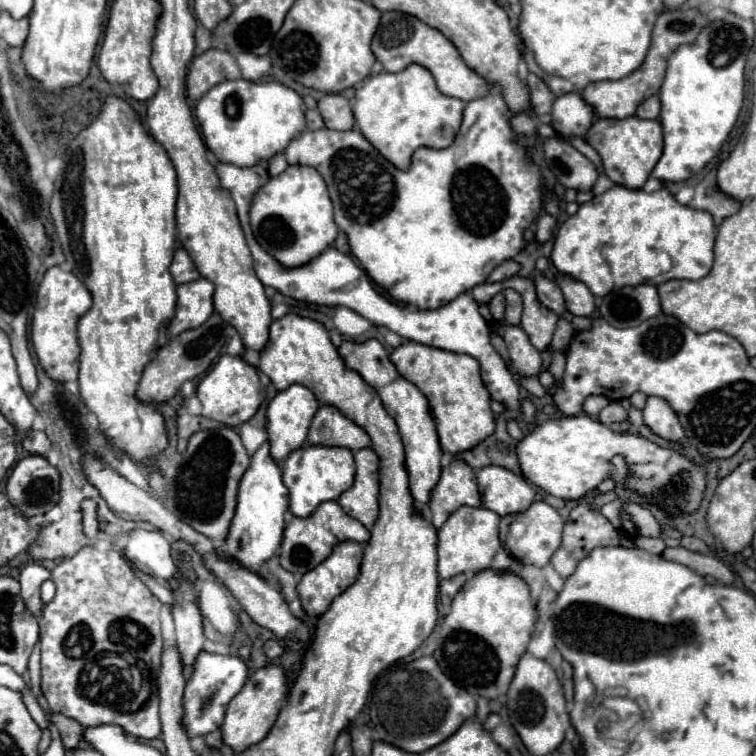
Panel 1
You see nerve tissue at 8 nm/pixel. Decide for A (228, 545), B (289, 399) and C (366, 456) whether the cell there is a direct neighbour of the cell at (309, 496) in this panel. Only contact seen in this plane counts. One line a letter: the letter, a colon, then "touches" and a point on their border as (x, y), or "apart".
A: touches (285, 487)
B: touches (291, 452)
C: touches (353, 478)

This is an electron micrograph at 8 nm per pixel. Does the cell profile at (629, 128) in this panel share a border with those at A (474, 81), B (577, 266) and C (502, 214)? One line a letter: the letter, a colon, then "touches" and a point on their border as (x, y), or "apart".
A: apart
B: touches (626, 187)
C: apart

